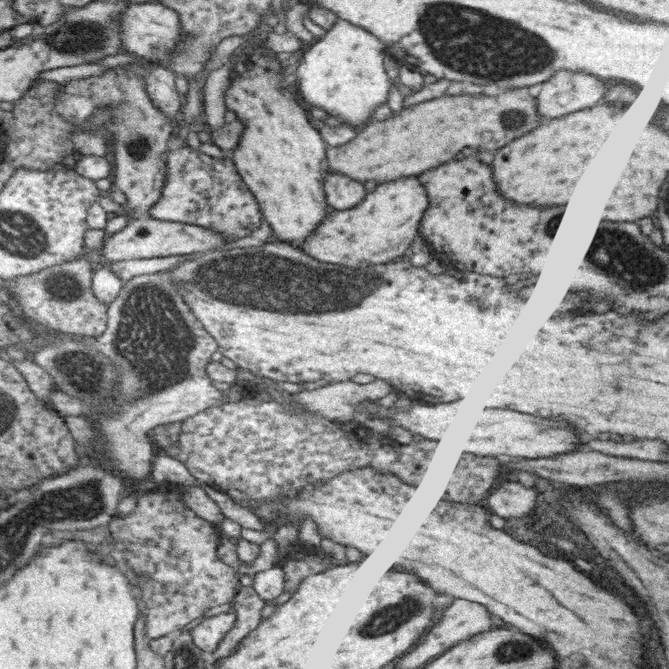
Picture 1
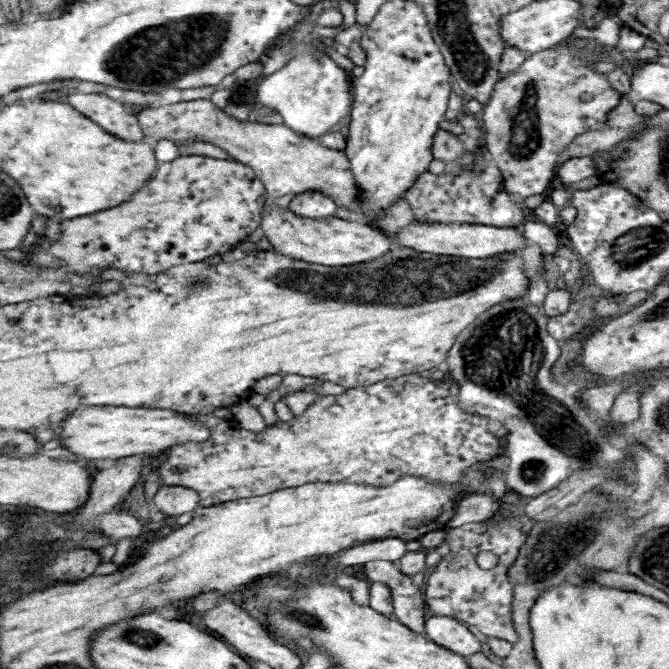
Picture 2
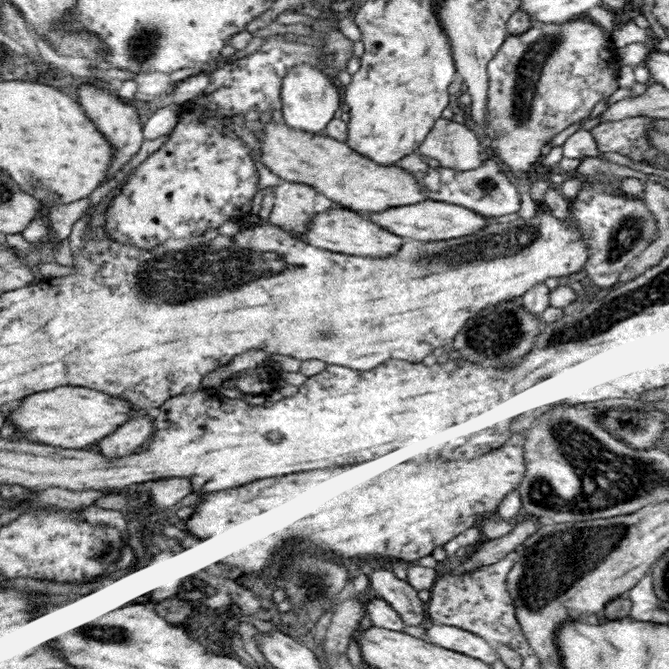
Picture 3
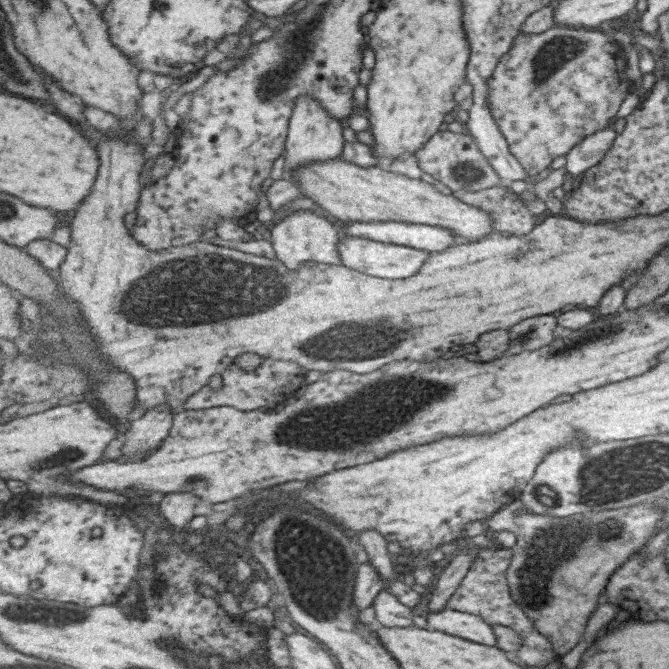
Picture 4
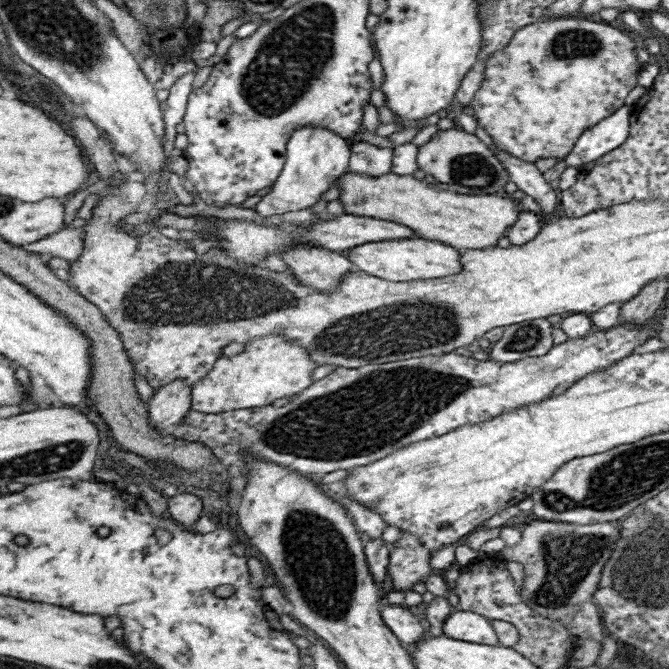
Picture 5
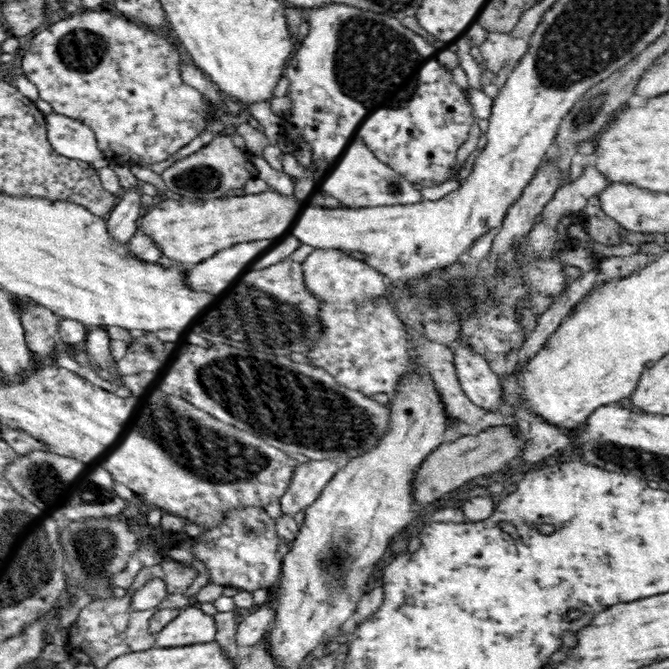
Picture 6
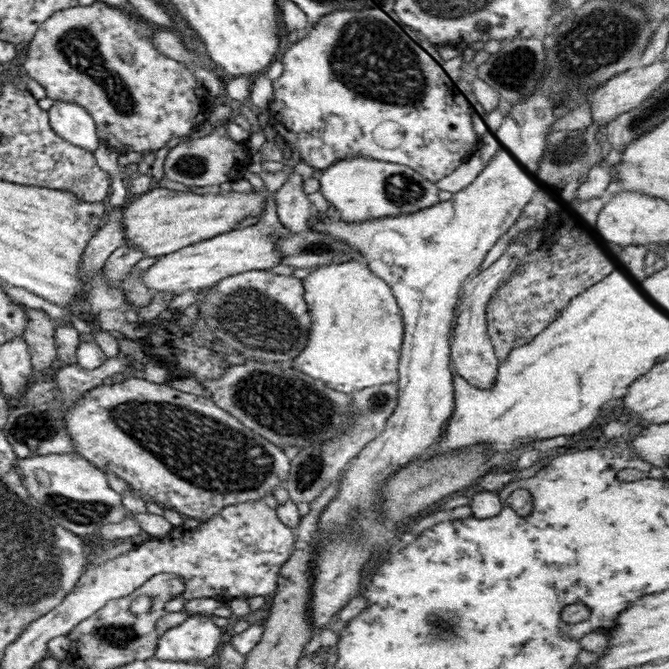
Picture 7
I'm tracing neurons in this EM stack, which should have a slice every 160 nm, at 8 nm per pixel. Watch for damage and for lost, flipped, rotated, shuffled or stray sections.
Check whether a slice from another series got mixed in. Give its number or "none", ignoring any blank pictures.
none

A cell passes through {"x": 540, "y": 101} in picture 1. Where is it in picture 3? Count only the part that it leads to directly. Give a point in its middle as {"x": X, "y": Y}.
{"x": 120, "y": 123}

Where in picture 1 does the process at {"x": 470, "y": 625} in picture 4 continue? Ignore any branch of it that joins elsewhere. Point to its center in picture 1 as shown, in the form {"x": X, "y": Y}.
{"x": 206, "y": 635}

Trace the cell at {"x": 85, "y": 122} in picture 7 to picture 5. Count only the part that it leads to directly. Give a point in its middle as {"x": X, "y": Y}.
{"x": 603, "y": 138}

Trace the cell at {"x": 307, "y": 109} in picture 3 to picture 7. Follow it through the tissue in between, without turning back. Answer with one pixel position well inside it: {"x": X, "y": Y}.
{"x": 361, "y": 189}

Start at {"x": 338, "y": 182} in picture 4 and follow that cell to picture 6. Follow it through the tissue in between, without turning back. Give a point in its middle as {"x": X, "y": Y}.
{"x": 185, "y": 231}

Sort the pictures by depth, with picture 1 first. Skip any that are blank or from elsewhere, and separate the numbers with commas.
1, 2, 3, 4, 5, 6, 7

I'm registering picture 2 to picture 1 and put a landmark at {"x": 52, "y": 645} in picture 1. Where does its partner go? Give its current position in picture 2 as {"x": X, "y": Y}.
{"x": 611, "y": 648}

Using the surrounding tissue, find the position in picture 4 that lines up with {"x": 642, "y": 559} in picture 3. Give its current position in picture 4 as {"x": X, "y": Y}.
{"x": 636, "y": 544}

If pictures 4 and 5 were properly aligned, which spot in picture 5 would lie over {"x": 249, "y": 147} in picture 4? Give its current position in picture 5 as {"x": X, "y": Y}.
{"x": 249, "y": 147}

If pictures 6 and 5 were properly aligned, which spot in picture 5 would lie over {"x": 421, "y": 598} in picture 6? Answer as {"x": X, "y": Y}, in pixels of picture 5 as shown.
{"x": 243, "y": 601}

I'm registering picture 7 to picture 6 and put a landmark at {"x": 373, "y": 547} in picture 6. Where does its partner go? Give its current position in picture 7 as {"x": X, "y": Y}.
{"x": 379, "y": 549}

